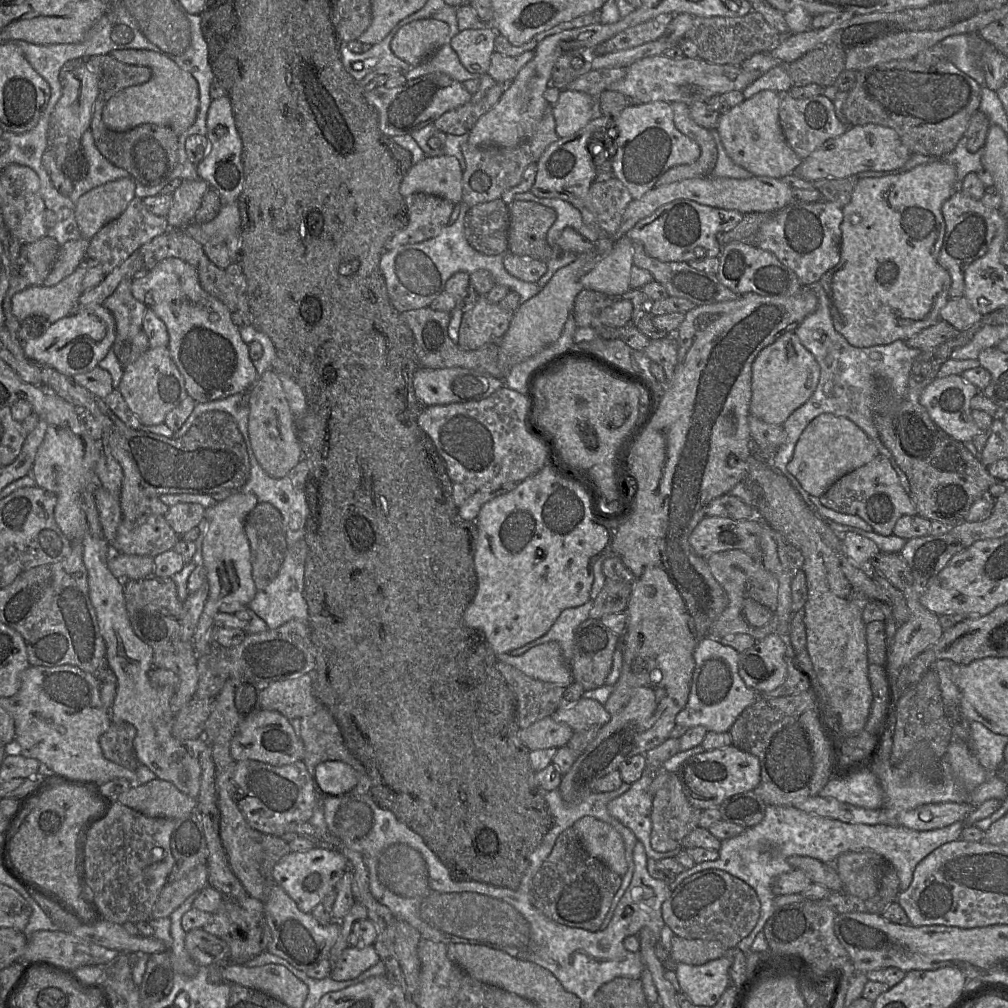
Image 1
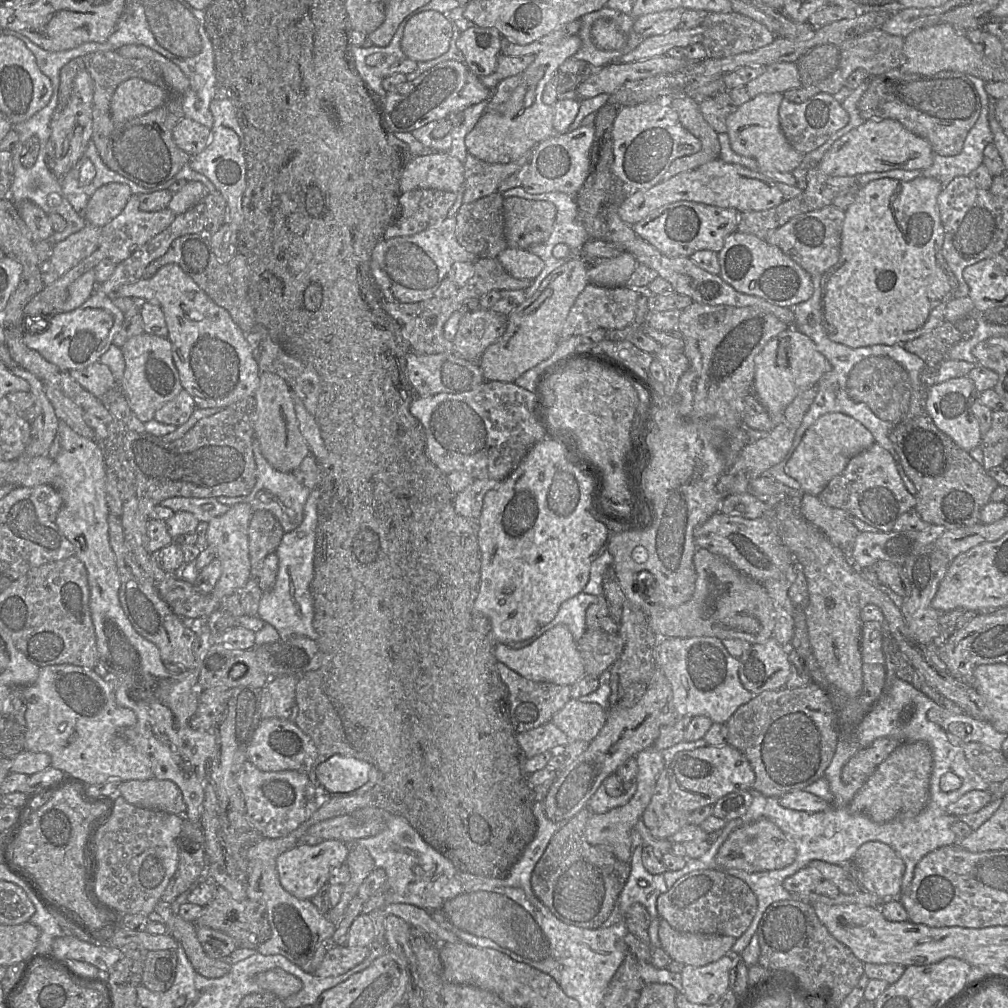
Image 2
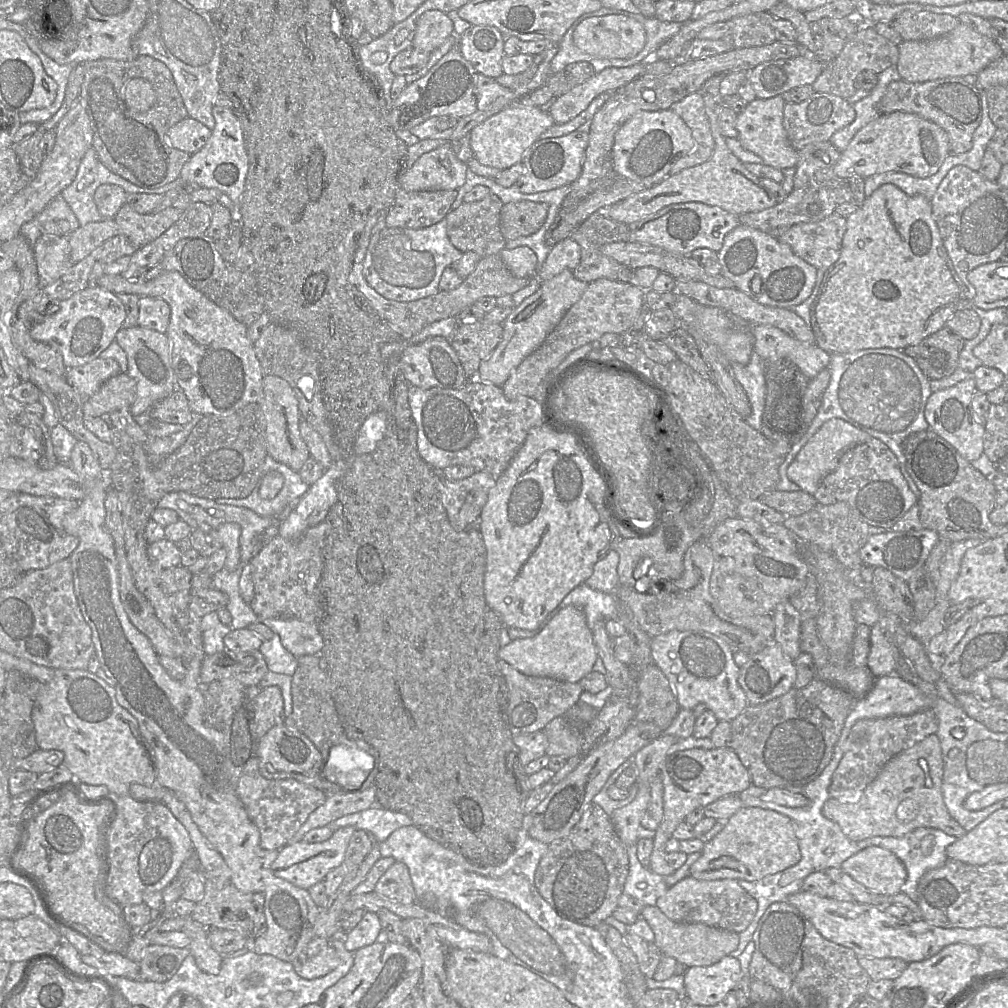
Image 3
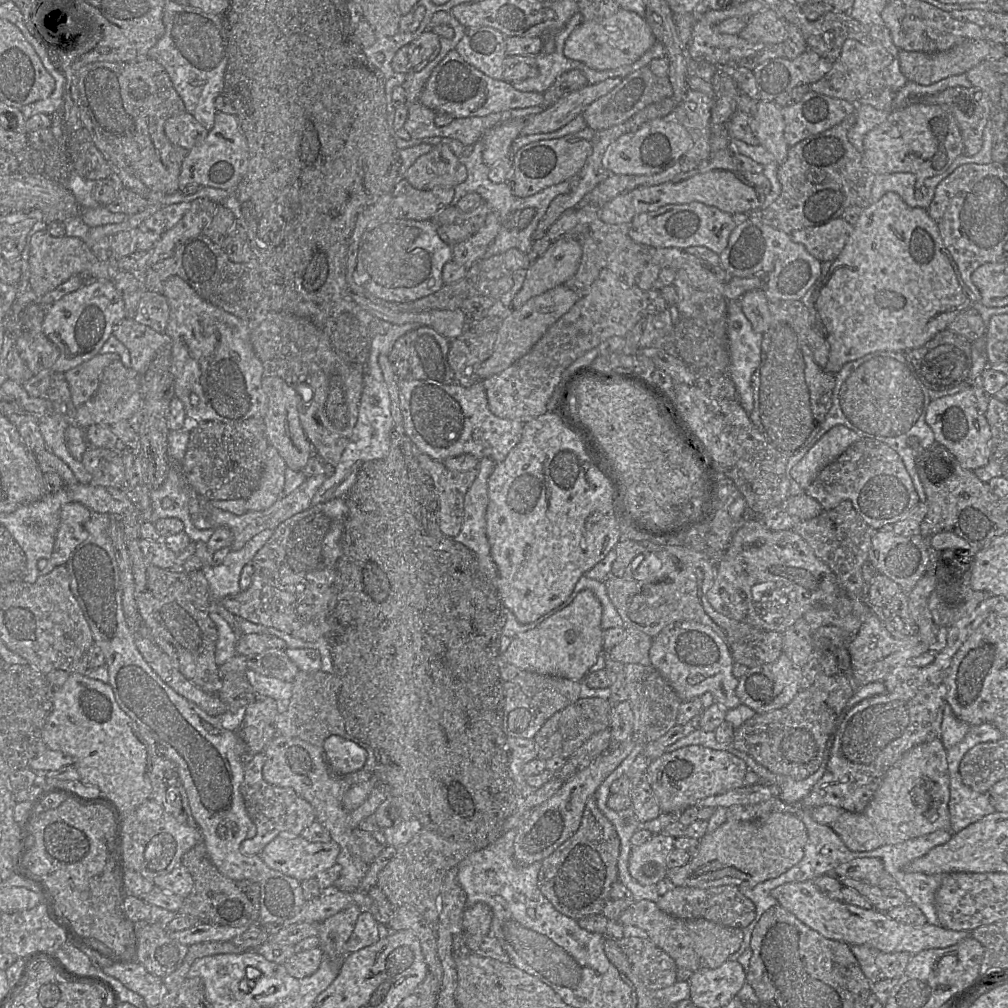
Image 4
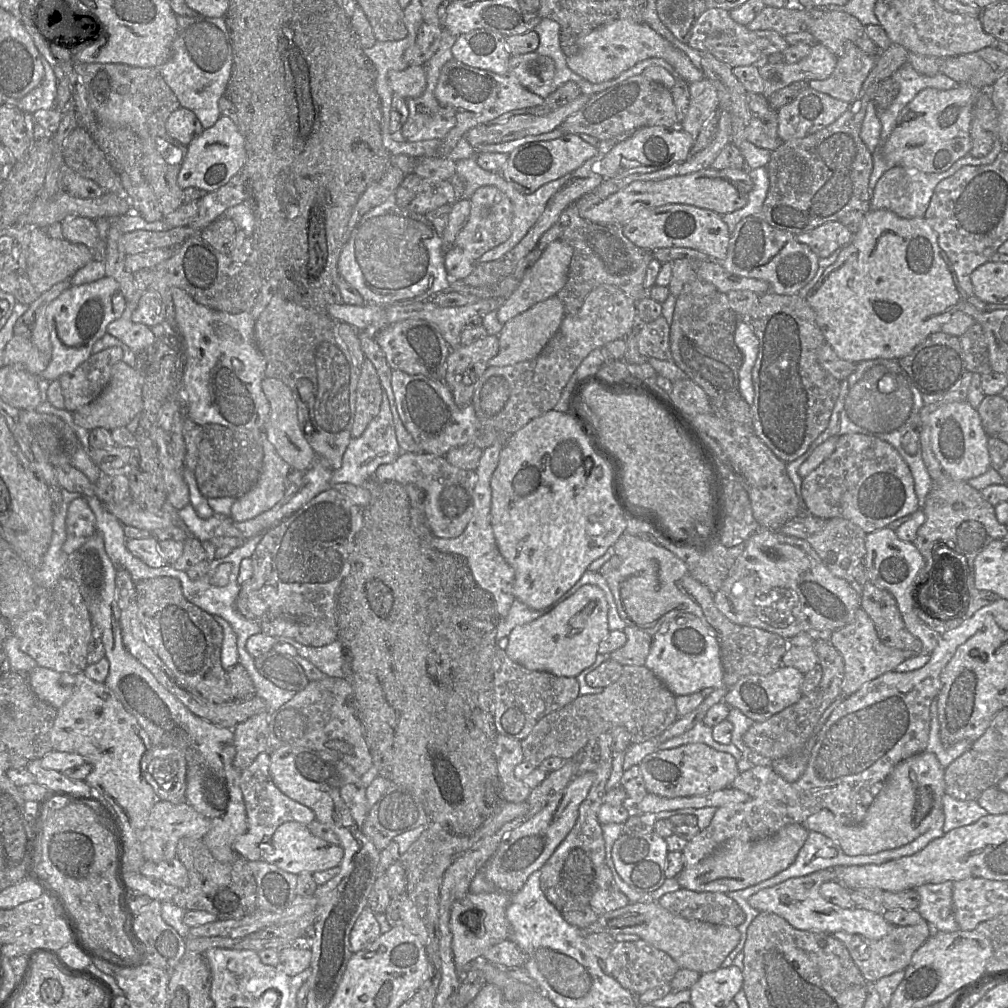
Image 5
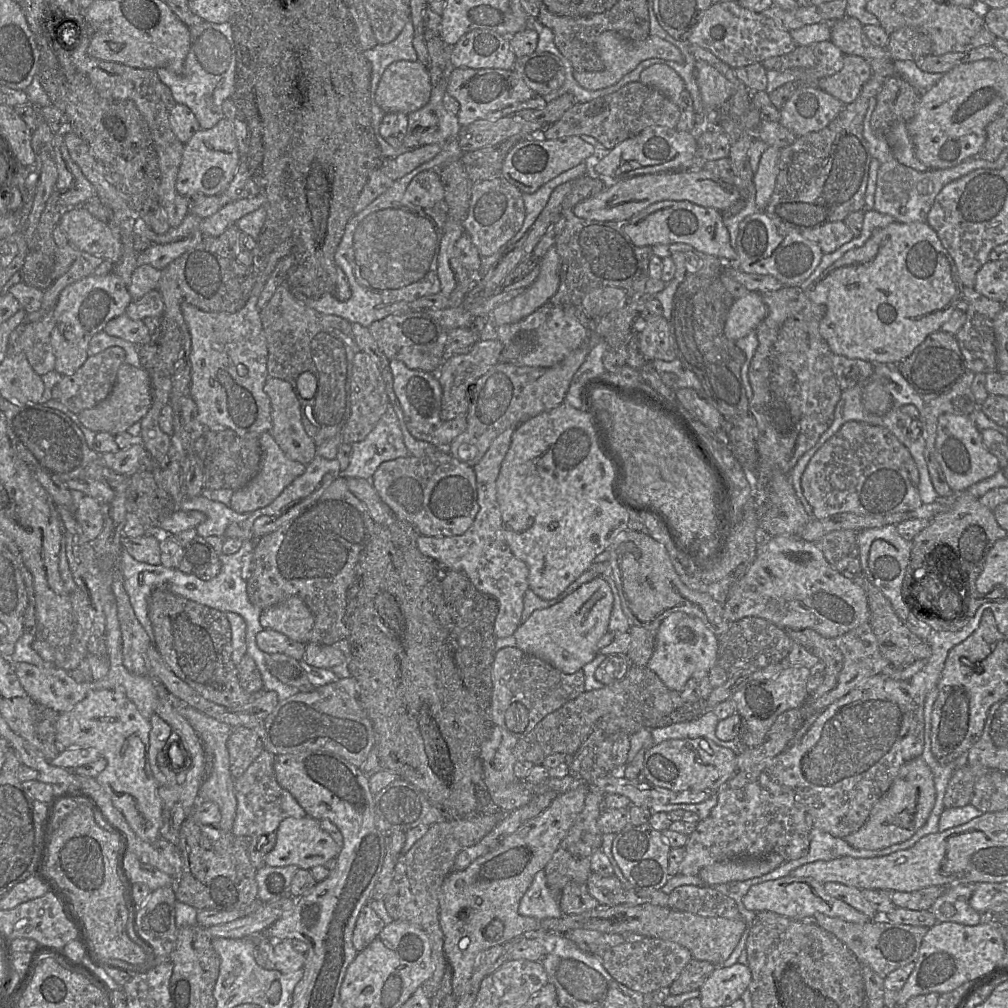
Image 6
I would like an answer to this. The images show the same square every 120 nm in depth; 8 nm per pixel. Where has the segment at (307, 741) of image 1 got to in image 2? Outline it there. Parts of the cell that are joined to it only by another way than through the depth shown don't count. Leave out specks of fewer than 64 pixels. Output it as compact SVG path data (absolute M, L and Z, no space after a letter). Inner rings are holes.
M319 670L306 672L298 677L295 691L295 704L298 712L294 724L311 738L317 750L317 758L313 768L316 768L317 765L326 761L333 755L354 757L367 761L371 764L369 779L363 786L349 793L350 795L356 795L370 791L378 779L377 768L372 765L372 758L368 754L354 749L354 747L346 739L343 725L336 707L331 699L322 690Z

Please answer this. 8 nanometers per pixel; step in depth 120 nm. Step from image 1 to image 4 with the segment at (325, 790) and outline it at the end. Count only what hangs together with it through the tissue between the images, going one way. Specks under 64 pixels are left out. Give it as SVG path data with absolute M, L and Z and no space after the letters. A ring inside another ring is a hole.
M331 735L324 741L325 761L336 776L343 776L360 770L368 753L359 744L341 736Z

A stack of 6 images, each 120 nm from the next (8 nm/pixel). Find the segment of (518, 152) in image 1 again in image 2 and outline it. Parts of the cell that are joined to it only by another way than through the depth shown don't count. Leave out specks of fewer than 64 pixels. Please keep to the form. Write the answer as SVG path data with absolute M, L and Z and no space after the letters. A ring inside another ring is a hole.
M468 153L464 162L465 190L462 202L472 203L497 192L501 182L519 171L525 163L528 163L528 155L509 163L492 164Z

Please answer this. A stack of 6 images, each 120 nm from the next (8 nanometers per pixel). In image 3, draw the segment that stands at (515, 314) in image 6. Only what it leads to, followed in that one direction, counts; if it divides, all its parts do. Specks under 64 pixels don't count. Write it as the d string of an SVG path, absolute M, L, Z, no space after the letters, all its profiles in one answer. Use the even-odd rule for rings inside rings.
M566 238L550 249L550 252L539 267L537 262L537 277L541 282L560 274L565 269L573 271L580 262L581 248L571 238Z

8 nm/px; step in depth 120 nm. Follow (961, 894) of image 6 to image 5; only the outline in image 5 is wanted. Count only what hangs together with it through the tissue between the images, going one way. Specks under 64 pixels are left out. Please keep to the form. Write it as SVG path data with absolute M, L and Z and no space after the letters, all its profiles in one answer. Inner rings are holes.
M945 881L914 888L920 896L917 911L933 931L955 932L960 930L953 910L953 883L953 881Z

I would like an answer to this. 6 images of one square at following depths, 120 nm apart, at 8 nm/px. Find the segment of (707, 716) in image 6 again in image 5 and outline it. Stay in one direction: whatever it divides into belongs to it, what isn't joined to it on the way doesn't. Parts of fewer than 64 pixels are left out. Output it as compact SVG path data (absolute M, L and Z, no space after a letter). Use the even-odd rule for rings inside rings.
M700 722L686 733L658 743L658 750L672 749L691 743L703 743L717 751L731 754L737 762L741 761L743 756L740 750L733 743L724 745L716 742L713 739L712 732L713 728L707 726L704 722Z

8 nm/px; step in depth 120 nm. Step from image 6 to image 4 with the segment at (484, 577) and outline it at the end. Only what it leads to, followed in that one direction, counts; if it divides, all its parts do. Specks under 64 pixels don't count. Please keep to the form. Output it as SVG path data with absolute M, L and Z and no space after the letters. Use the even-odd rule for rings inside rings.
M482 458L479 460L478 475L472 485L469 487L464 497L464 516L460 533L453 539L467 548L469 548L476 556L481 572L496 587L498 569L491 556L491 547L487 538L486 531L486 510L488 506L488 480L492 474L496 463L490 458Z

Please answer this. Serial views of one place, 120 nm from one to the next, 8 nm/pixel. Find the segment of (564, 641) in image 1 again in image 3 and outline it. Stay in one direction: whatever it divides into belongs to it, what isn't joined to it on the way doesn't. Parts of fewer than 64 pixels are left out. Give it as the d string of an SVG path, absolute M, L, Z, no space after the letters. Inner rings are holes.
M585 582L576 586L556 608L559 612L567 606L582 610L591 630L598 621L618 619L620 613L620 603L614 594L594 590Z

